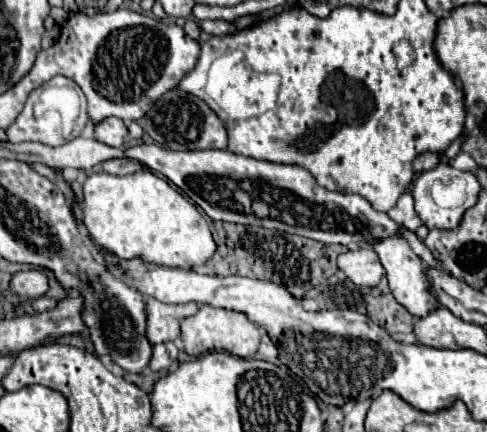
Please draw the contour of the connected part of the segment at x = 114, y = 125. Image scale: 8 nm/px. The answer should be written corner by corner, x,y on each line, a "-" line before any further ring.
111,116
111,118
95,124
95,138
107,146
121,148
125,144
125,138
127,138
127,126
123,120

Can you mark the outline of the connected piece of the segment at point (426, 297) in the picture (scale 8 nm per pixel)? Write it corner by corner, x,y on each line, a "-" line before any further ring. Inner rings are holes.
387,236
387,240
379,240
379,244
371,244
371,250
379,256
389,280
389,288
401,306
405,306
415,316
425,316
429,310
435,308
437,298
431,292
429,282
425,278
425,264
411,250
407,240
403,240
403,236

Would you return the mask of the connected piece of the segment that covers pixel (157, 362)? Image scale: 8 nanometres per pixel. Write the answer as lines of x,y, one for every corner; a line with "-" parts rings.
165,344
153,346
153,358
151,358
149,368
151,370
167,370
169,366
171,366
171,356
167,352
167,346

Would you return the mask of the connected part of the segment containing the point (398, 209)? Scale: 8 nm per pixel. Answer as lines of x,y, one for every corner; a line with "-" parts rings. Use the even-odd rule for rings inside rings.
409,192
401,194
401,198
397,200
397,204
387,212
387,216
391,216
391,220
395,220
399,226
415,232
423,222
417,216
415,208
413,208
413,196

